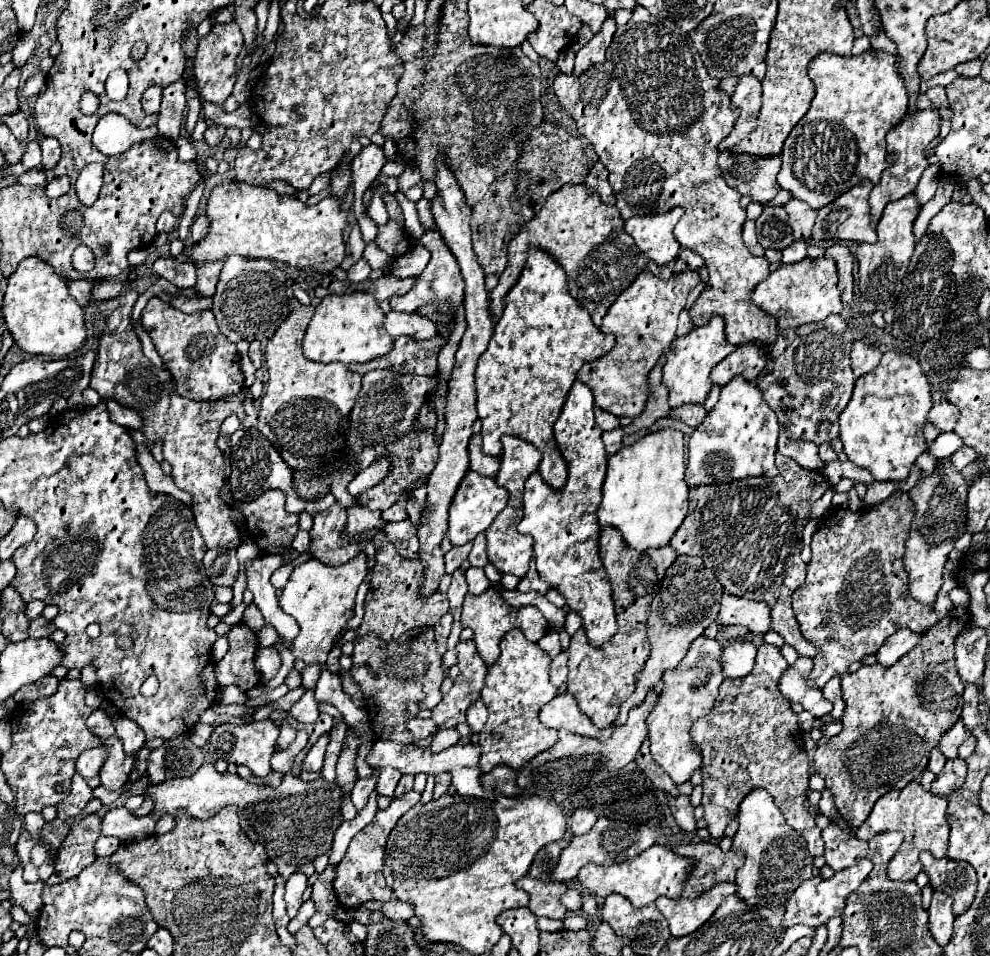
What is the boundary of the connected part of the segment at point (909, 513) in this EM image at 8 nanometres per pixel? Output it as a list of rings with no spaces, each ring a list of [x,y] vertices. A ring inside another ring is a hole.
[[[895,491],[895,493],[893,493],[891,497],[887,497],[883,503],[879,503],[879,505],[875,505],[875,507],[871,507],[871,509],[861,509],[861,511],[857,511],[857,513],[851,513],[849,509],[831,509],[831,511],[823,517],[823,523],[819,525],[819,529],[813,533],[813,539],[811,539],[811,551],[813,551],[813,555],[811,555],[811,561],[809,561],[809,565],[807,565],[807,579],[805,579],[803,587],[793,595],[793,611],[795,611],[795,617],[797,617],[797,621],[799,621],[801,633],[803,633],[803,637],[805,637],[809,643],[813,643],[815,649],[817,649],[817,655],[813,657],[813,669],[811,669],[809,679],[807,679],[807,685],[809,685],[809,687],[823,689],[823,685],[825,685],[831,677],[841,677],[843,673],[857,671],[857,669],[863,665],[861,659],[863,659],[865,655],[873,655],[873,653],[883,645],[883,641],[885,641],[889,635],[893,635],[895,631],[899,631],[899,629],[911,629],[911,631],[919,633],[919,635],[923,635],[923,633],[927,633],[941,617],[945,617],[945,615],[953,609],[951,599],[949,599],[947,595],[949,595],[949,591],[955,587],[955,581],[953,581],[953,585],[951,585],[951,583],[943,583],[943,587],[939,589],[939,595],[937,595],[937,599],[935,599],[933,605],[923,605],[923,603],[915,601],[915,599],[909,595],[909,577],[907,577],[907,571],[905,571],[905,567],[903,567],[903,553],[905,553],[905,541],[907,541],[907,537],[909,537],[909,527],[911,527],[911,521],[913,521],[913,509],[915,509],[915,507],[913,507],[913,501],[909,499],[909,495],[907,495],[907,493],[901,493],[901,491]]]

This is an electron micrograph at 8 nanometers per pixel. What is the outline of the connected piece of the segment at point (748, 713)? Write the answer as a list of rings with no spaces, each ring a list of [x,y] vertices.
[[[763,643],[757,651],[755,667],[749,675],[739,679],[725,679],[711,713],[691,727],[691,739],[703,755],[703,819],[713,837],[721,837],[727,821],[737,815],[743,793],[751,787],[761,787],[775,799],[775,805],[785,815],[787,823],[797,829],[811,855],[823,855],[821,829],[815,825],[813,815],[803,807],[805,791],[809,789],[809,757],[803,745],[803,731],[791,703],[779,693],[777,681],[787,669],[779,647]]]

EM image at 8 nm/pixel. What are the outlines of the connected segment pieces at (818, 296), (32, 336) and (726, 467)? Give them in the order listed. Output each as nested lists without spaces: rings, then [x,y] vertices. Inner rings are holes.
[[[805,257],[799,263],[781,265],[777,271],[773,271],[765,281],[761,281],[755,291],[751,293],[751,301],[763,309],[765,313],[773,315],[777,319],[779,329],[799,327],[805,323],[821,321],[833,313],[841,313],[843,303],[837,289],[837,269],[835,261],[831,259],[809,259]]]
[[[37,257],[23,259],[17,271],[7,279],[7,291],[1,311],[11,337],[25,353],[67,357],[69,353],[79,349],[87,337],[83,309],[67,293],[67,281],[53,273],[51,265]]]
[[[733,377],[727,385],[721,387],[721,397],[717,405],[707,413],[703,423],[693,431],[689,439],[689,463],[685,471],[687,483],[695,487],[727,483],[753,475],[775,477],[779,473],[775,467],[777,435],[777,417],[763,401],[759,389],[743,377]]]

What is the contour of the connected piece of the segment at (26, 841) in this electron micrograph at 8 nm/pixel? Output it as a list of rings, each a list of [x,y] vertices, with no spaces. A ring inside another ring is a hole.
[[[27,831],[21,833],[19,841],[17,841],[17,849],[19,849],[19,857],[21,857],[21,863],[29,863],[29,855],[31,855],[31,847],[35,845],[35,841],[29,837]]]

